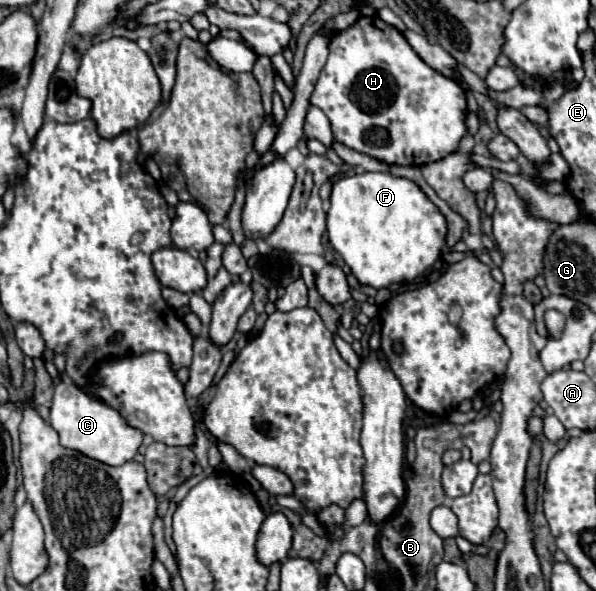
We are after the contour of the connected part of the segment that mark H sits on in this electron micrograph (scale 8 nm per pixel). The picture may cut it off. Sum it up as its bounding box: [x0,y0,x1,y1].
[311,16,467,166]

